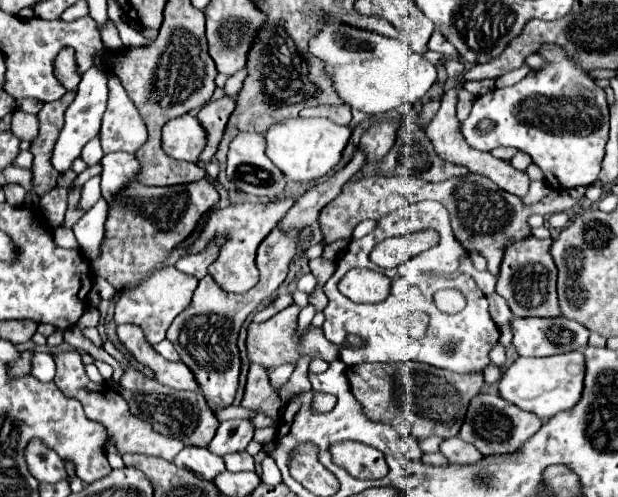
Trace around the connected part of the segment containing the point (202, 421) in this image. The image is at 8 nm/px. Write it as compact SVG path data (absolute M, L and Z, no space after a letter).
M132 368L126 370L126 374L120 380L120 386L120 394L128 402L128 408L134 416L150 422L156 432L182 440L188 446L208 446L216 434L216 428L220 426L200 392L184 392L162 386Z

